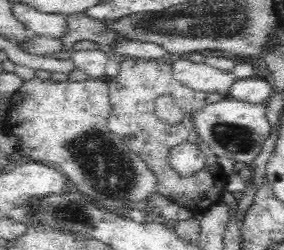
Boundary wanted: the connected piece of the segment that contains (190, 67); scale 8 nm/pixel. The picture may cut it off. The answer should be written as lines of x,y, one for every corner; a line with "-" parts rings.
174,59
172,72
177,81
195,91
219,93
229,97
233,83
237,80
233,72
221,71
204,63
193,63
188,59

